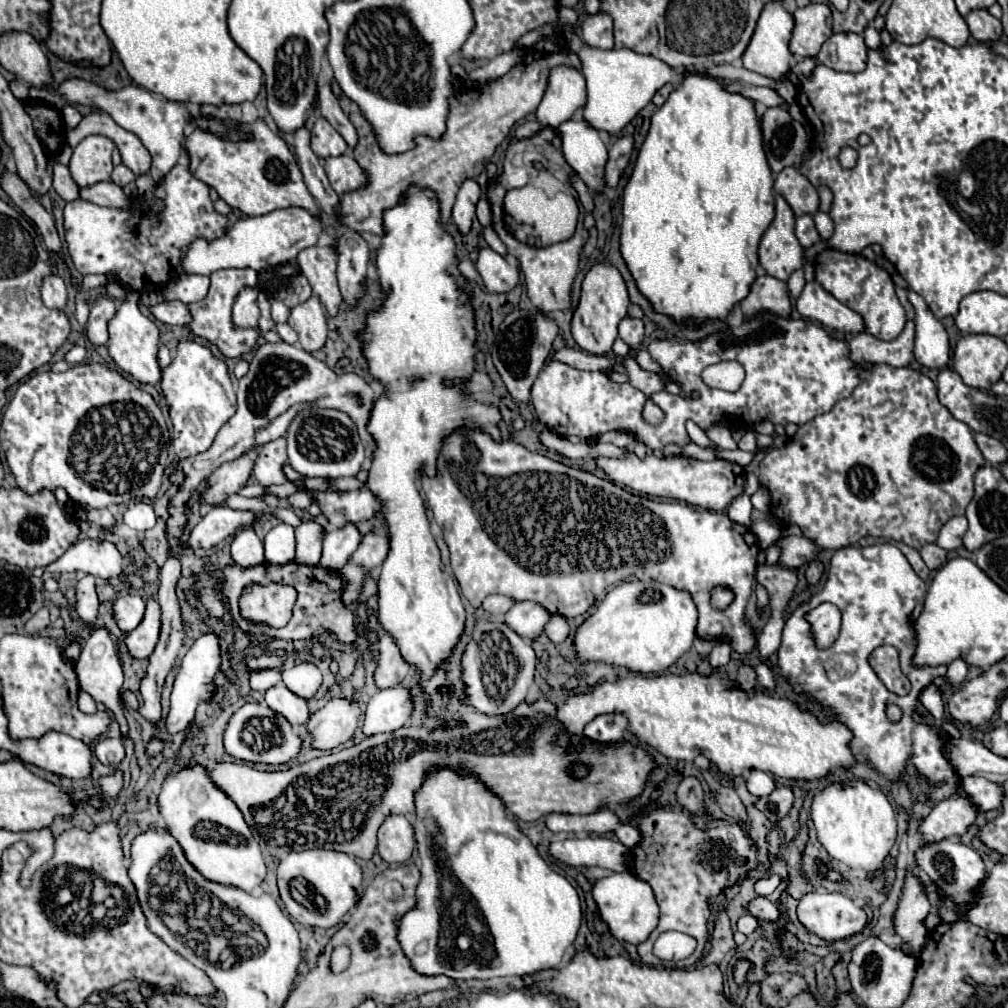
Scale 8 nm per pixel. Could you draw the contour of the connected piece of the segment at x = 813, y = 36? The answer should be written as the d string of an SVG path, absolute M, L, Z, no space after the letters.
M823 3L797 9L789 51L797 57L815 57L831 33L831 9Z

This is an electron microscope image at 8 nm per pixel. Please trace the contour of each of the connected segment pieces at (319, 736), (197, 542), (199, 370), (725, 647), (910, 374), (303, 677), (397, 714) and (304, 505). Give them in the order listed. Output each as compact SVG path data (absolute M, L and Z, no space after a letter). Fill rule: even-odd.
M333 699L323 709L315 711L307 723L313 749L331 751L349 741L357 727L359 715L359 707L345 699Z
M213 507L201 523L191 531L189 539L181 543L183 551L193 551L193 549L211 549L217 543L221 543L225 537L233 535L237 527L241 525L251 525L253 523L253 513L251 511L235 511L229 507Z
M195 341L179 343L173 363L167 369L163 369L161 389L169 407L169 417L173 425L171 443L173 443L175 459L177 459L173 463L173 473L169 475L169 481L175 487L181 487L185 481L181 461L191 455L199 455L207 451L217 431L235 415L235 407L237 407L235 389L229 379L225 363L215 359L207 347Z
M719 641L708 656L708 661L714 669L725 666L730 661L731 647L729 644Z
M873 365L871 369L863 369L863 371L859 373L859 377L861 377L861 383L853 389L853 393L851 393L849 397L845 397L845 399L837 401L829 413L819 415L819 417L815 417L815 419L811 419L811 421L807 421L807 423L799 425L799 431L791 437L791 441L789 441L785 447L769 451L769 453L765 455L765 459L761 461L761 465L759 465L759 479L761 479L761 485L763 485L763 487L769 491L769 495L771 495L771 513L773 513L773 517L775 517L781 525L799 525L799 527L801 527L801 531L803 531L803 535L805 535L805 537L809 537L809 539L813 539L813 541L815 541L819 547L823 547L823 549L843 549L843 547L855 545L861 537L867 537L867 535L873 535L873 537L885 537L885 539L893 539L893 541L903 541L905 545L909 545L909 547L913 547L913 549L919 549L919 547L921 547L921 545L925 545L925 543L935 543L935 539L937 539L937 535L939 535L941 527L943 527L951 517L955 517L955 515L965 515L965 507L967 507L967 505L969 505L969 501L973 499L973 473L975 473L981 465L985 465L985 457L981 455L979 447L975 445L975 439L973 439L973 433L969 431L969 427L965 427L965 423L961 423L961 421L953 419L953 417L949 415L949 411L945 411L945 407L941 407L941 403L939 403L939 399L937 399L935 383L933 383L927 375L923 375L921 371L917 371L917 369L913 369L913 367L901 367L901 369L897 369L897 367L891 367L891 365ZM797 483L801 483L799 487L803 487L803 491L807 491L807 493L809 493L809 491L813 491L813 497L809 497L809 495L799 495L797 499L789 501L789 497L793 497L793 491L795 491L793 487L795 487Z
M299 663L293 669L283 671L283 683L289 691L309 701L317 695L321 687L321 673L313 663Z
M397 683L389 689L381 689L367 703L363 733L393 733L411 719L413 711L415 701L405 685Z
M298 491L288 497L288 501L294 509L307 509L314 501L314 497L307 492Z

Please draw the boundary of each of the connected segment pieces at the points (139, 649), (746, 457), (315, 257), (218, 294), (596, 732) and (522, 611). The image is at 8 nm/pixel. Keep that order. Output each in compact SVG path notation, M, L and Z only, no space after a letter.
M149 601L143 621L133 631L129 631L125 635L123 641L125 641L125 647L133 659L147 659L153 653L157 639L159 639L159 625L161 625L159 617L161 617L159 603Z
M767 447L757 449L757 451L753 451L753 453L747 453L747 451L739 451L739 449L735 449L735 451L719 451L717 455L719 455L721 459L725 459L725 461L733 461L733 463L737 463L737 465L741 465L741 467L747 467L759 451L767 451Z
M307 247L297 255L297 265L309 281L313 293L321 299L329 317L341 311L341 293L337 287L337 255L331 247Z
M215 271L211 275L211 287L205 299L197 301L197 303L189 303L189 315L191 315L191 323L187 323L187 329L195 335L201 337L209 343L213 343L225 357L229 359L239 359L245 353L253 351L257 347L257 339L259 339L259 331L257 329L241 329L233 323L231 317L231 305L239 293L241 287L251 285L251 287L259 287L259 277L255 271Z
M599 715L585 729L583 737L593 743L617 743L623 739L627 719L623 715Z
M519 601L515 603L507 615L505 615L505 621L509 623L509 627L513 627L521 637L527 637L527 639L535 639L539 635L543 635L543 629L549 621L551 613L541 607L539 603L533 603L533 601Z

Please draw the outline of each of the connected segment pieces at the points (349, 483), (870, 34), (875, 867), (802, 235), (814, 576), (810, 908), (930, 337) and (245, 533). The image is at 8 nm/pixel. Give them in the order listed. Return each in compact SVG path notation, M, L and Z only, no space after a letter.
M345 477L332 479L329 483L329 491L352 491L361 488L364 485L356 477Z
M869 25L867 29L865 29L865 33L863 33L863 37L865 37L865 45L869 47L869 49L881 49L881 39L879 39L879 33L877 33L877 29L873 27L873 25Z
M863 781L845 785L833 783L813 797L811 819L815 823L819 843L827 849L831 859L841 861L849 869L863 869L867 873L883 871L885 859L897 839L897 821L891 803L881 791L871 789Z
M801 215L797 217L797 223L795 223L795 235L799 239L799 243L803 247L811 247L813 243L821 241L817 229L815 229L815 223L813 223L813 217L811 215Z
M813 561L813 563L807 567L807 573L805 573L807 583L809 583L809 585L817 585L819 579L821 579L821 575L823 575L823 571L825 571L823 563L821 563L821 561Z
M807 893L797 907L799 921L827 941L857 935L867 925L867 913L841 893Z
M909 291L909 301L915 309L915 359L929 369L941 369L949 361L949 335L935 319L921 295Z
M253 527L243 529L231 543L231 555L233 561L241 567L253 567L253 565L261 565L265 563L265 555L263 555L263 543L261 539L255 535Z

